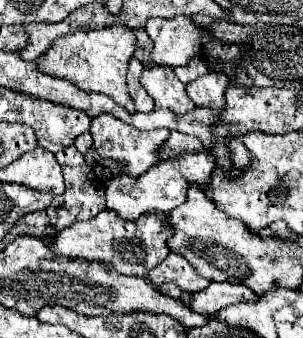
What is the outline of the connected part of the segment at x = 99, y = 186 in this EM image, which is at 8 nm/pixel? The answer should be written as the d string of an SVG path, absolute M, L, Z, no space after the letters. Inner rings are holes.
M67 147L63 151L59 151L57 161L63 169L65 175L65 187L67 191L61 197L55 197L53 203L47 207L47 215L51 219L51 225L57 231L67 229L69 225L73 225L75 221L87 221L91 217L95 217L97 213L107 209L107 201L105 201L105 183L95 175L95 171L85 163L83 155L75 151L75 147Z

